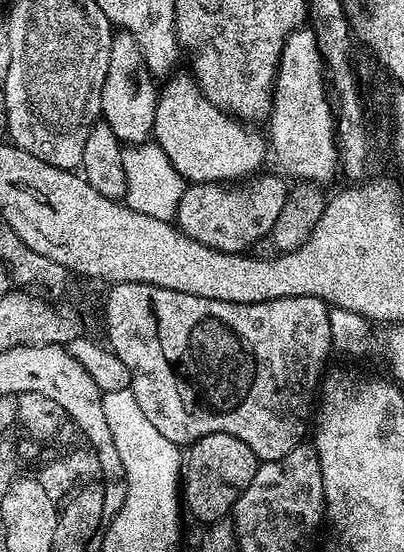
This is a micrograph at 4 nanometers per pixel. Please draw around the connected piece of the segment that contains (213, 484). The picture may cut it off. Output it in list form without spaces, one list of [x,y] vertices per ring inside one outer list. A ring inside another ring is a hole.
[[[209,434],[205,438],[196,440],[185,452],[185,463],[181,468],[181,498],[185,503],[185,508],[192,512],[203,526],[210,526],[222,521],[223,516],[232,511],[235,500],[239,493],[247,487],[248,482],[253,478],[253,474],[259,468],[261,461],[255,455],[254,447],[243,436],[233,434]]]

